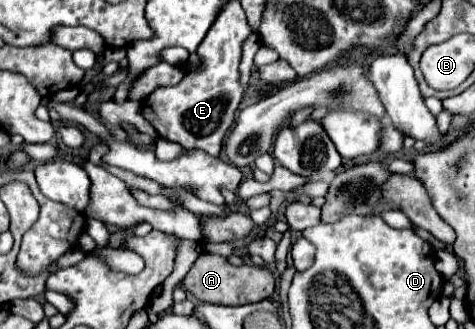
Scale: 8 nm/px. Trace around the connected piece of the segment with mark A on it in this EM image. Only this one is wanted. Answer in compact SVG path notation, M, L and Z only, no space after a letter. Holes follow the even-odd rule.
M199 255L197 261L193 263L191 271L185 275L183 285L199 299L205 303L239 306L245 303L257 303L273 295L275 289L275 277L269 269L265 267L255 267L255 265L241 265L233 267L227 263L225 257L221 255ZM231 299L231 301L223 301Z

